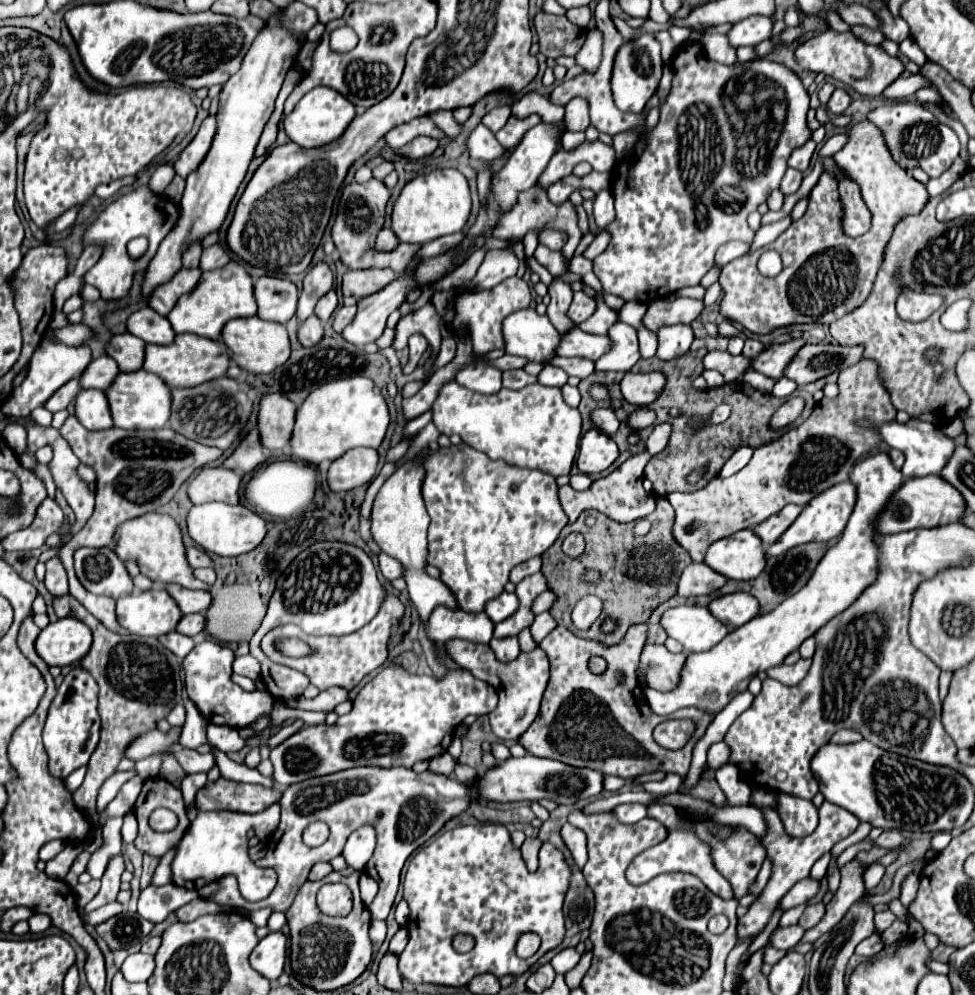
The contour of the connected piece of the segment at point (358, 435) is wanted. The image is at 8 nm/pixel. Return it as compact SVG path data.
M364 377L338 379L338 381L326 383L324 387L318 387L316 391L312 391L304 399L304 403L298 407L298 411L296 411L296 423L294 423L294 431L292 431L292 439L290 439L292 455L294 455L294 459L306 461L310 465L318 465L322 461L334 461L336 457L344 455L344 451L354 449L354 447L372 447L372 449L378 449L378 445L382 443L382 439L386 435L388 423L390 423L390 415L388 415L386 401L374 389L374 383L370 379L364 379Z

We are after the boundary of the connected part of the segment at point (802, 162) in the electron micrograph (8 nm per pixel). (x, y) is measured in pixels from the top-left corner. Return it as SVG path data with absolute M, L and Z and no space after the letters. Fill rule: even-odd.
M808 139L806 145L794 149L794 153L792 153L790 159L788 159L788 165L790 165L790 167L796 167L796 169L800 169L800 171L806 171L808 165L810 165L810 159L812 159L812 153L815 152L816 146L815 141Z

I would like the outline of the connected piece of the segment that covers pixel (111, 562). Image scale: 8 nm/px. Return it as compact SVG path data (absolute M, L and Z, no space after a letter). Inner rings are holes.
M82 547L74 555L74 567L80 583L96 595L108 595L120 599L132 593L132 577L128 575L124 563L110 547L90 549Z

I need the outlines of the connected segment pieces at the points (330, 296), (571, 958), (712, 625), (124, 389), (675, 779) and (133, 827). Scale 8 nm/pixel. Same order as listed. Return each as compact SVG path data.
M328 291L324 297L320 297L320 301L316 303L316 309L314 309L314 315L324 323L328 321L328 317L332 315L332 311L336 309L338 305L338 297L336 297L336 291Z
M564 949L564 951L560 951L560 953L556 953L556 957L552 959L552 967L554 967L554 971L556 973L560 973L560 975L564 975L566 971L570 971L570 969L574 969L576 967L576 963L580 961L580 953L576 951L576 949Z
M674 607L662 613L660 625L668 637L684 645L686 653L706 651L720 643L730 631L724 623L716 621L706 607Z
M144 369L134 373L118 373L114 383L104 391L110 413L114 419L114 427L120 429L160 429L168 425L168 411L170 411L170 389L158 377Z
M666 775L662 781L650 781L650 783L644 783L642 787L650 793L674 793L682 783L682 777L680 775Z
M126 813L124 815L124 825L122 825L124 843L132 843L136 839L136 831L138 831L138 823L136 823L134 813Z

